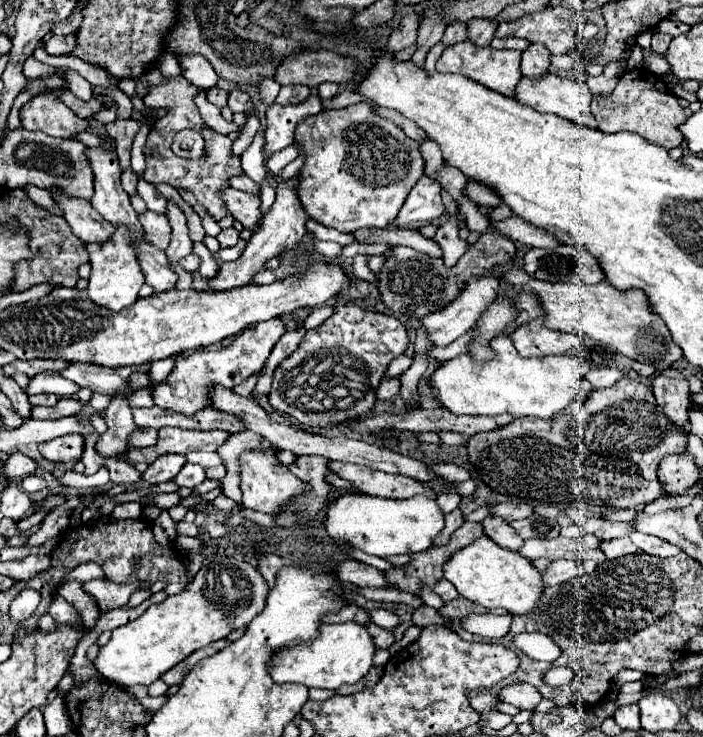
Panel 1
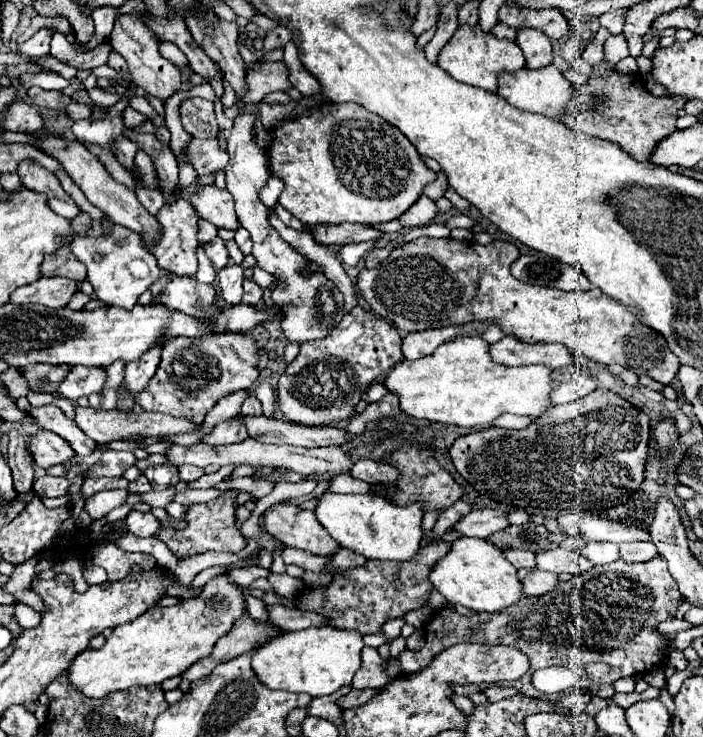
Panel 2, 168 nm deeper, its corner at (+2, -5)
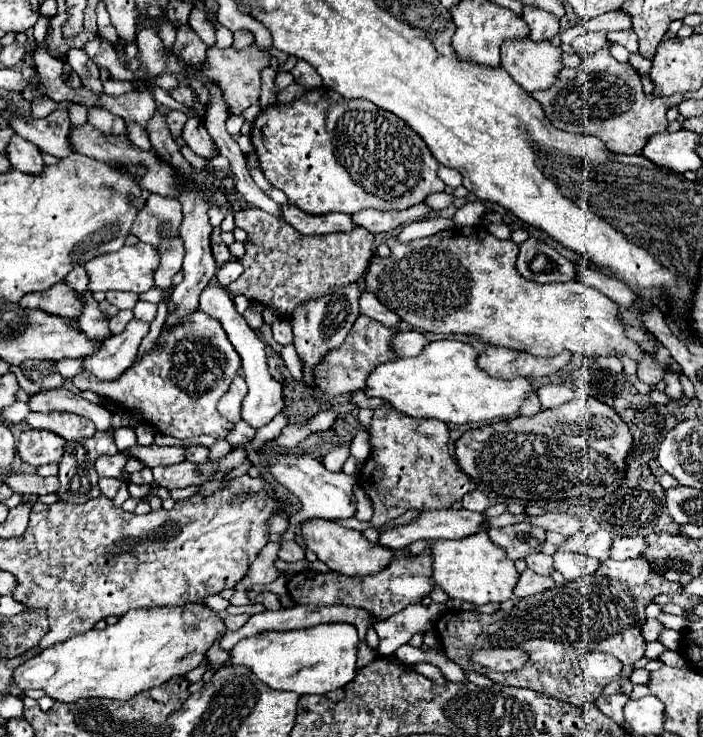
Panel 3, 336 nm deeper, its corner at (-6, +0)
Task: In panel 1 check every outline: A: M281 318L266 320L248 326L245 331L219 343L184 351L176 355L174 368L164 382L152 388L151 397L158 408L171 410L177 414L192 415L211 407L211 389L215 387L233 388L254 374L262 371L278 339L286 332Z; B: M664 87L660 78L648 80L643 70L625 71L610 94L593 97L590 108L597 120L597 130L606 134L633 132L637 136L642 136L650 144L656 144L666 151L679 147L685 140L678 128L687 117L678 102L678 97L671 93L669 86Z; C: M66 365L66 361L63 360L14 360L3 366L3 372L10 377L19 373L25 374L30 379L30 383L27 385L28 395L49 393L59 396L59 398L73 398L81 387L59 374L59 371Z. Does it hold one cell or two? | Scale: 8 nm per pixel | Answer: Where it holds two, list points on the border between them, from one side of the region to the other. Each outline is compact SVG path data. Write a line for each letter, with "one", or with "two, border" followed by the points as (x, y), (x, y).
A: one
B: one
C: two, border (58, 373), (44, 370), (30, 379)

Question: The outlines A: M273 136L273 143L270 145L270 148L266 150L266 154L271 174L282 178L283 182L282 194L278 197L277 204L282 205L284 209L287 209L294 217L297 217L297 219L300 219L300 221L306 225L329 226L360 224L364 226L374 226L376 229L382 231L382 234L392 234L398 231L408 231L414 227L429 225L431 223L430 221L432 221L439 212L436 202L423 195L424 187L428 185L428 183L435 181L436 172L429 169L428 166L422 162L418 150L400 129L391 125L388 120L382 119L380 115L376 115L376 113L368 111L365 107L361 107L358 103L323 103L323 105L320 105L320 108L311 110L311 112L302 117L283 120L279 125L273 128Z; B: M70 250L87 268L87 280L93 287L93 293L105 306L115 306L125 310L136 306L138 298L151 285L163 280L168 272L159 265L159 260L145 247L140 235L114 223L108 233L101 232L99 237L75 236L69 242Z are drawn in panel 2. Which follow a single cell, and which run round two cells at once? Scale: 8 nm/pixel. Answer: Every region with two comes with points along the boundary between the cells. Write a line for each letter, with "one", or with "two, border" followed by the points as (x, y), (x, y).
A: two, border (422, 194), (409, 208), (394, 219), (373, 225)
B: one

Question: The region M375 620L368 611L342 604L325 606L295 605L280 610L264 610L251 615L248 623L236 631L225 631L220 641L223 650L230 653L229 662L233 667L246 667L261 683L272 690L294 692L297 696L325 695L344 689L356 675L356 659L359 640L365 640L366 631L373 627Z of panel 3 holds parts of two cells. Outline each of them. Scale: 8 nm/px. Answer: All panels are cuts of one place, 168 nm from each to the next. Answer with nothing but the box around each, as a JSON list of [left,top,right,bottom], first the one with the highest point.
[[219,604,376,652],[230,623,359,696]]

